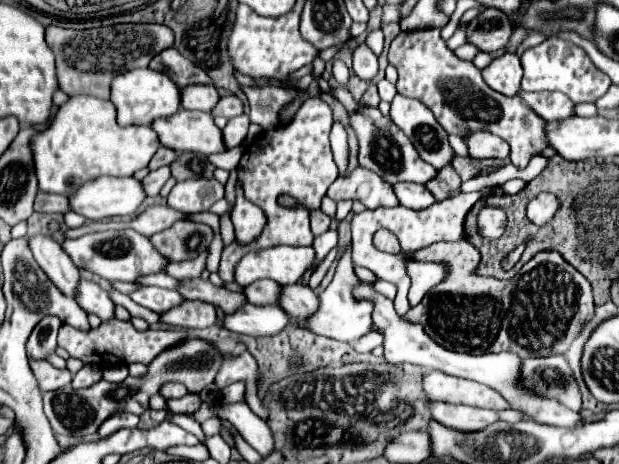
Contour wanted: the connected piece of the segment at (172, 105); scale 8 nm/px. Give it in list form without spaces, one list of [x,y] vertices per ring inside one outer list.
[[[138,68],[138,70],[130,70],[122,76],[118,76],[118,80],[114,80],[112,104],[118,110],[120,126],[132,126],[132,124],[150,126],[156,118],[174,116],[182,108],[182,90],[164,72],[156,72],[152,68]]]

